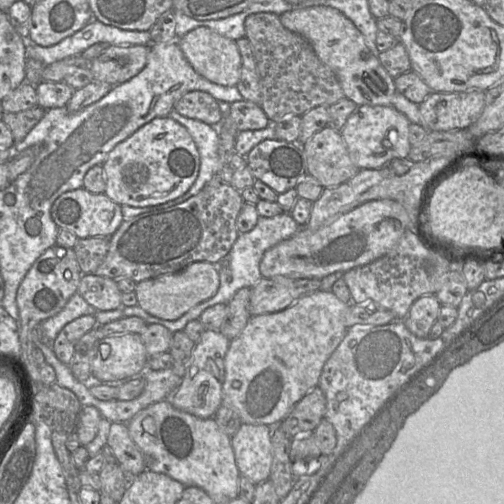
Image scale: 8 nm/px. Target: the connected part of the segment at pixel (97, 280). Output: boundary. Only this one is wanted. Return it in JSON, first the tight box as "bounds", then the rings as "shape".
{"bounds":[77,274,122,311],"shape":[[[83,274],[77,292],[99,311],[115,310],[122,305],[122,291],[115,279]]]}

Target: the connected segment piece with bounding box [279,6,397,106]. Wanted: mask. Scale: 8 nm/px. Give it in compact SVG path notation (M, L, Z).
M313 6L284 12L279 19L286 29L309 42L321 62L335 74L347 99L357 106L391 105L397 92L394 78L369 50L363 34L340 11L327 6Z

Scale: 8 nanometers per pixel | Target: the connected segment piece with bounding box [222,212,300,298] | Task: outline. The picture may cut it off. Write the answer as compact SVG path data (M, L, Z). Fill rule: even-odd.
M282 212L273 217L259 216L255 227L249 232L239 233L234 242L229 256L229 267L222 270L222 277L226 280L231 277L232 298L242 288L253 288L262 278L260 273L260 262L264 253L271 247L277 245L293 236L300 229L299 224L293 219L289 212Z

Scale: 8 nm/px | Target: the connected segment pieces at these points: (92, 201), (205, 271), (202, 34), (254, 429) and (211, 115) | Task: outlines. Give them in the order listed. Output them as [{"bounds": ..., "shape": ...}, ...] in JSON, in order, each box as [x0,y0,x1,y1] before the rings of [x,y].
[{"bounds":[51,187,124,238],"shape":[[[81,187],[61,194],[52,204],[51,217],[59,229],[74,233],[78,238],[110,237],[124,221],[121,206],[103,194],[94,194]]]},{"bounds":[134,261,220,320],"shape":[[[198,261],[179,272],[138,282],[134,292],[137,305],[149,314],[164,320],[177,320],[196,305],[212,298],[217,293],[219,285],[220,276],[214,265]]]},{"bounds":[178,27,242,86],"shape":[[[197,27],[179,38],[178,45],[199,75],[221,86],[237,85],[242,60],[236,41],[209,28]]]},{"bounds":[231,423,272,485],"shape":[[[243,423],[231,437],[240,475],[258,485],[269,479],[272,465],[272,427]]]},{"bounds":[174,90,222,126],"shape":[[[195,90],[184,94],[174,105],[174,110],[187,118],[218,126],[222,120],[218,101],[209,93]]]}]

